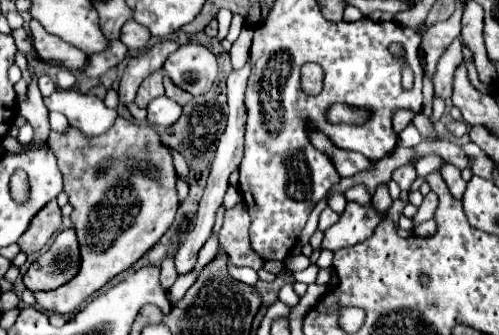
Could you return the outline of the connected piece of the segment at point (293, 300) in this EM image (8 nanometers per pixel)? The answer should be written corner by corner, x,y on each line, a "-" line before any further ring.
286,283
282,289
280,289
280,293
278,293
278,299
280,301
284,301
284,303
288,303
290,307
294,307
300,299
296,297
296,293
294,293
294,287
292,287
292,283

